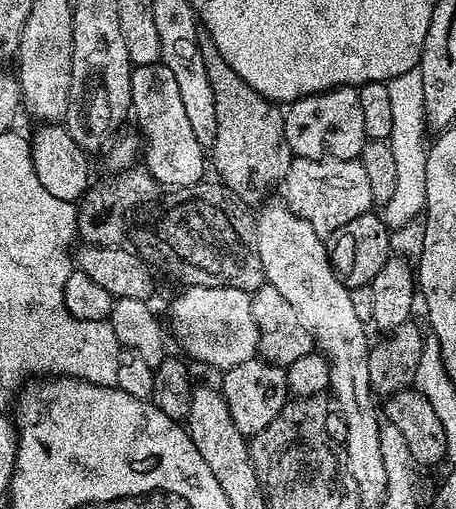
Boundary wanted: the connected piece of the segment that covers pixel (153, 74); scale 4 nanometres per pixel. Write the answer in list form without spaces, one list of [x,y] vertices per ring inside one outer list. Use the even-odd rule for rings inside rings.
[[[161,61],[131,70],[130,106],[133,118],[134,115],[138,118],[137,130],[144,144],[144,165],[154,180],[166,189],[190,187],[194,183],[203,182],[205,175],[202,174],[206,167],[208,171],[207,152],[200,141],[196,141],[196,133],[192,130],[180,101],[180,88],[176,86],[172,72]]]

